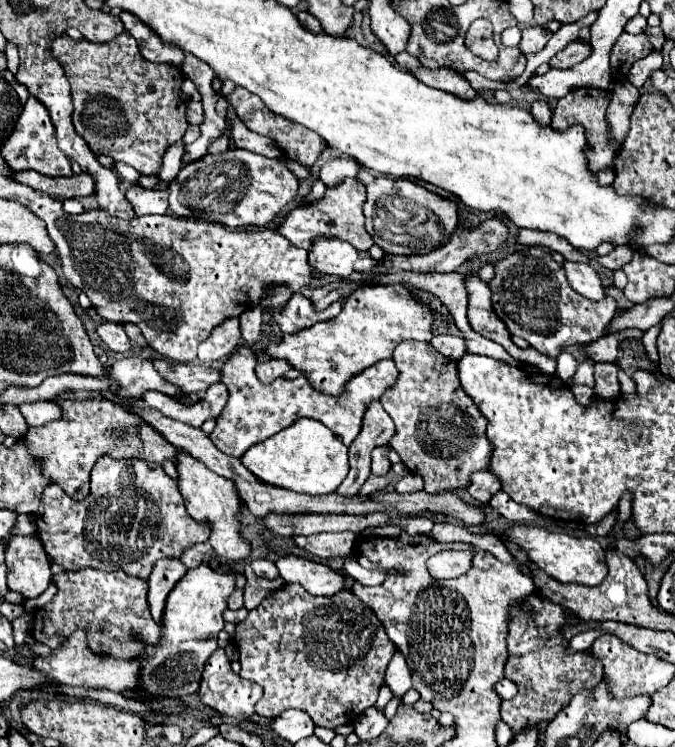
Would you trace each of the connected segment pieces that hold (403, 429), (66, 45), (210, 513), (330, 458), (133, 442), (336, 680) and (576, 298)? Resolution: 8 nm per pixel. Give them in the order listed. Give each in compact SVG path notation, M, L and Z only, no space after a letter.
M404 341L394 349L394 363L400 371L396 385L382 397L384 411L396 423L396 433L390 441L390 447L398 451L410 473L416 473L424 479L426 493L446 493L460 491L470 485L470 477L476 471L488 469L492 455L492 445L486 439L486 417L480 413L476 403L464 393L458 381L456 361L440 355L430 343L422 341Z
M128 31L110 43L72 41L60 35L52 41L52 55L66 71L74 97L72 121L90 149L124 161L142 175L156 175L164 151L188 129L184 117L188 105L180 91L182 71L176 65L146 61Z
M186 451L178 453L176 469L178 469L178 489L184 497L186 509L194 521L198 521L210 529L210 545L212 545L220 565L230 567L232 563L242 563L250 555L252 547L240 535L240 527L242 527L240 515L242 515L244 503L240 501L234 483L216 475L214 471L210 471L204 463L194 459Z
M302 417L274 437L252 445L242 455L242 463L264 483L306 495L334 493L350 471L348 447L338 441L338 437L334 437L334 433L330 433L330 429L326 429L320 421L310 417Z
M66 399L60 401L60 407L64 417L42 427L30 427L24 435L24 445L36 459L42 477L60 485L62 491L76 501L90 493L90 469L102 453L110 453L110 457L118 459L138 457L158 467L162 467L164 461L174 463L176 445L170 445L166 437L162 437L162 433L158 433L152 425L146 425L142 417L122 409L110 399Z
M284 585L270 599L264 599L252 609L248 617L236 625L234 643L240 649L240 677L264 689L262 699L256 703L258 715L278 717L288 709L300 709L306 711L316 725L328 729L354 723L354 717L376 703L386 667L396 653L378 617L352 591L342 589L332 597L316 597L306 593L302 585Z
M526 247L520 249L512 255L508 255L506 259L496 263L496 277L490 281L490 291L492 291L492 303L494 303L494 311L498 313L498 317L506 323L508 331L512 335L518 335L522 339L526 339L536 351L556 359L562 349L566 345L574 345L574 335L578 333L584 335L584 327L594 327L594 333L588 333L588 337L602 337L602 331L608 327L608 323L612 321L614 313L616 313L616 299L606 295L602 301L588 301L586 297L574 293L574 289L570 289L562 263L556 263L550 253L546 249L540 247Z

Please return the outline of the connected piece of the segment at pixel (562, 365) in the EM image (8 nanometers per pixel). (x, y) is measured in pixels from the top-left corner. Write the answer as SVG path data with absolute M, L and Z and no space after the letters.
M562 353L562 355L558 357L558 369L556 369L558 377L566 381L568 377L572 377L572 375L576 373L576 365L578 365L578 361L574 359L574 355L570 355L570 353Z

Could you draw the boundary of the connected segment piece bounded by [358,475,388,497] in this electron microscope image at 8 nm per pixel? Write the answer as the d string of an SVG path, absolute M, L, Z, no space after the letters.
M370 477L364 485L362 485L362 489L360 489L360 497L368 497L368 495L372 495L372 493L376 493L376 491L382 491L382 489L386 489L388 487L388 477Z

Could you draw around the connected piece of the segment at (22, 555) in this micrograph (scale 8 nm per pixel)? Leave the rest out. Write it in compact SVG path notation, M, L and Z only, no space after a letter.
M16 535L6 545L8 589L22 593L26 599L34 599L50 585L52 573L48 555L36 537Z

